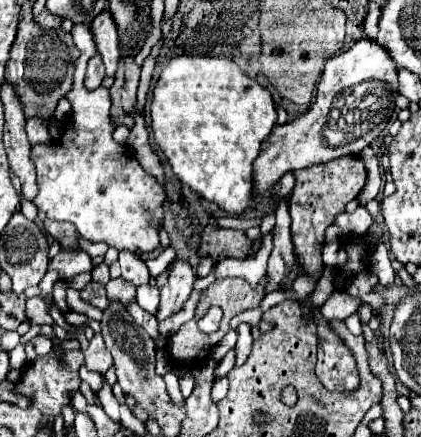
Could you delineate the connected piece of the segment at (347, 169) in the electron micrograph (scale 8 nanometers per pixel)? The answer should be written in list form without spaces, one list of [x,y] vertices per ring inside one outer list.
[[[343,155],[333,163],[321,163],[307,169],[295,171],[295,187],[289,197],[289,211],[291,211],[291,233],[293,245],[299,261],[303,263],[305,273],[319,277],[317,273],[323,271],[321,261],[321,247],[323,247],[323,233],[333,223],[337,213],[343,213],[345,205],[353,201],[367,181],[367,171],[363,159],[359,155]]]

